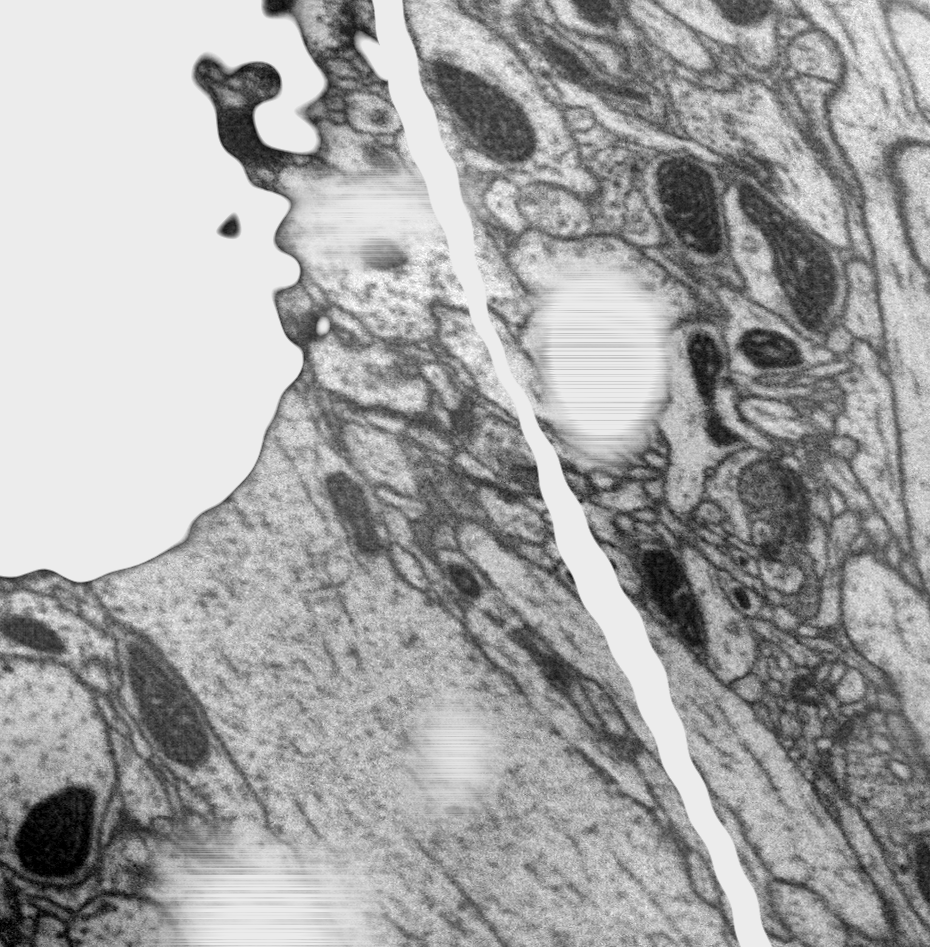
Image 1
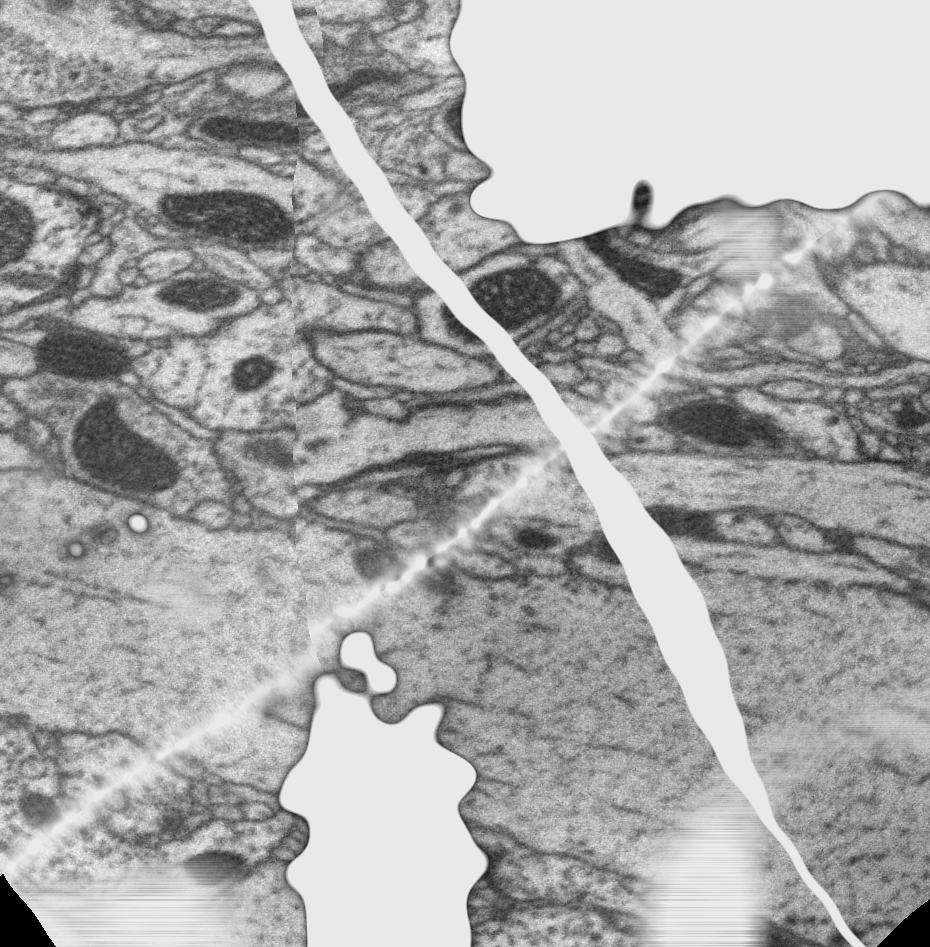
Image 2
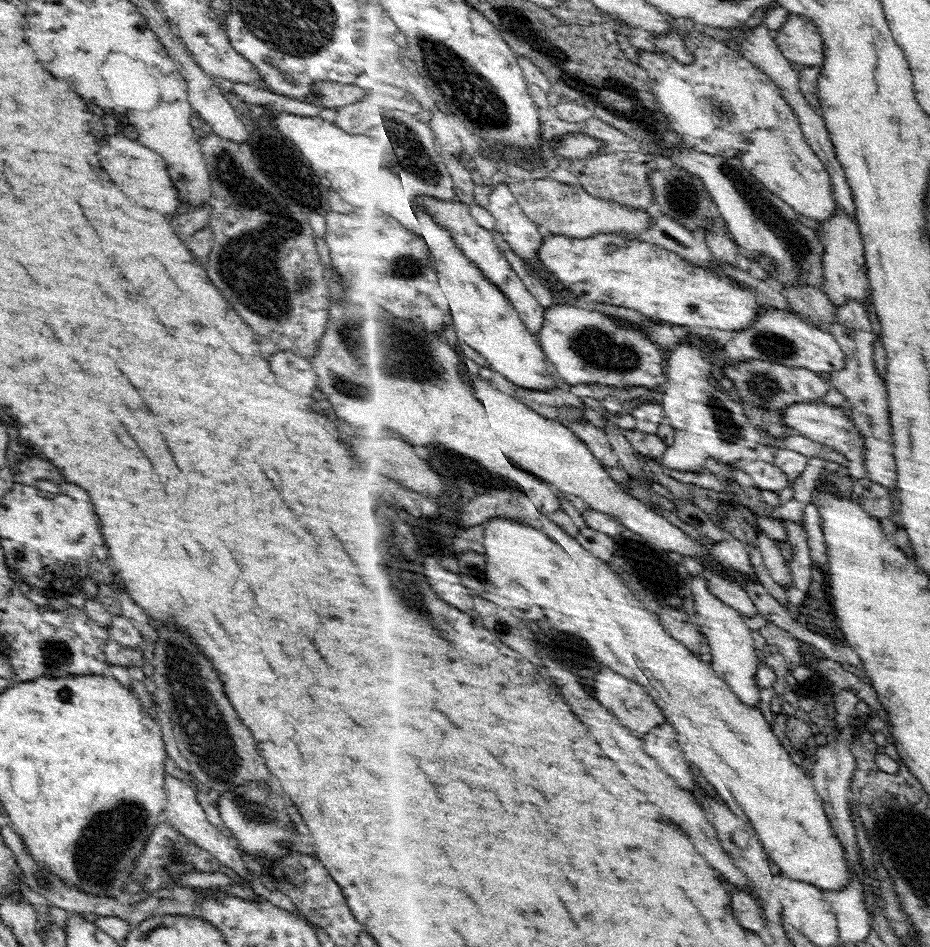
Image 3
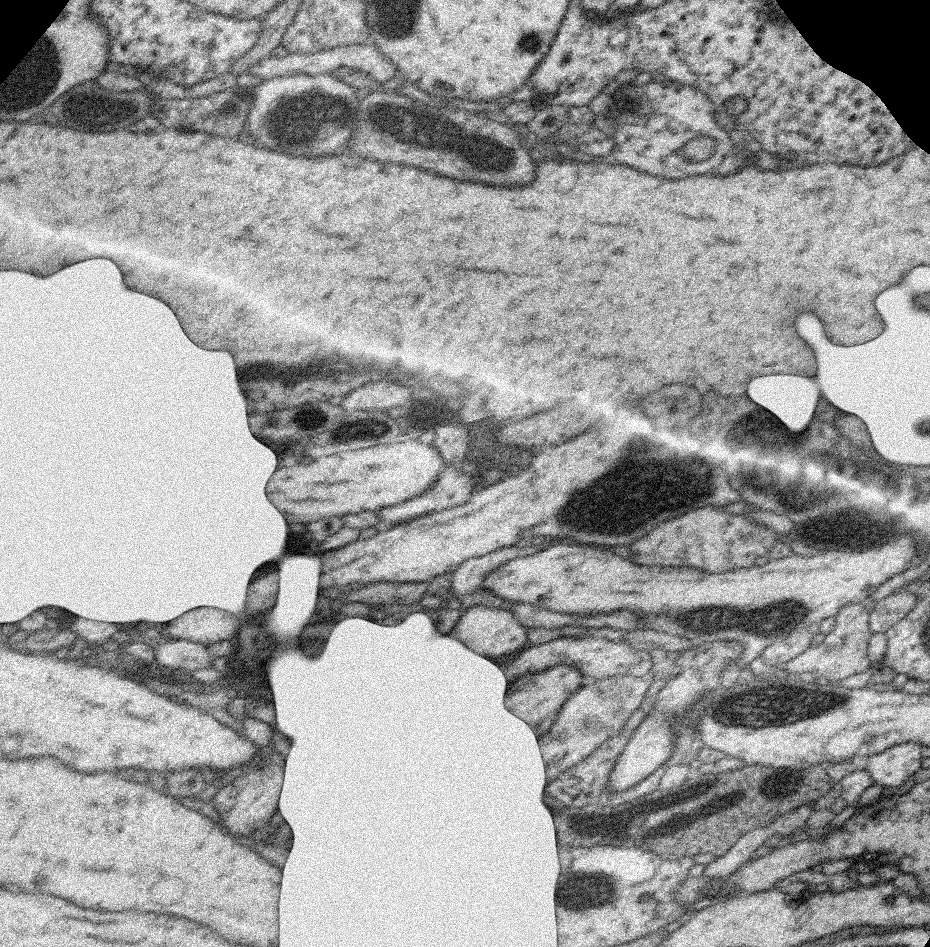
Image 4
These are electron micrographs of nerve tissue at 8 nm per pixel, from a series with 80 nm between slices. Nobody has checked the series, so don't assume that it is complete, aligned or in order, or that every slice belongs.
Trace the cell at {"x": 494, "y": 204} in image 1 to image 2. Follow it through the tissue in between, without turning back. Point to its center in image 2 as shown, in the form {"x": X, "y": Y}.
{"x": 315, "y": 254}

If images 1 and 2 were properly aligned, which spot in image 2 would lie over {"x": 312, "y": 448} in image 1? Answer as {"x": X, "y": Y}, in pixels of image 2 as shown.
{"x": 305, "y": 541}

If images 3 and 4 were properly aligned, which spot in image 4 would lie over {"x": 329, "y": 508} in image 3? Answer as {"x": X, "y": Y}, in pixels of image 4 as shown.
{"x": 522, "y": 356}

